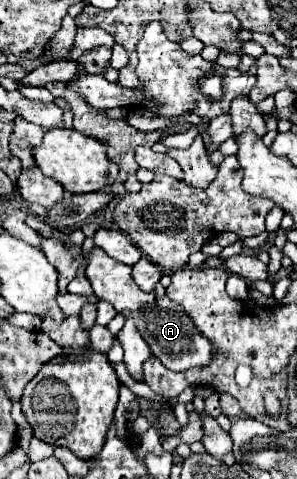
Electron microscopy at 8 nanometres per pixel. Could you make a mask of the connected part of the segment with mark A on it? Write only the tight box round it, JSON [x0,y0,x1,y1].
[85,247,211,373]

